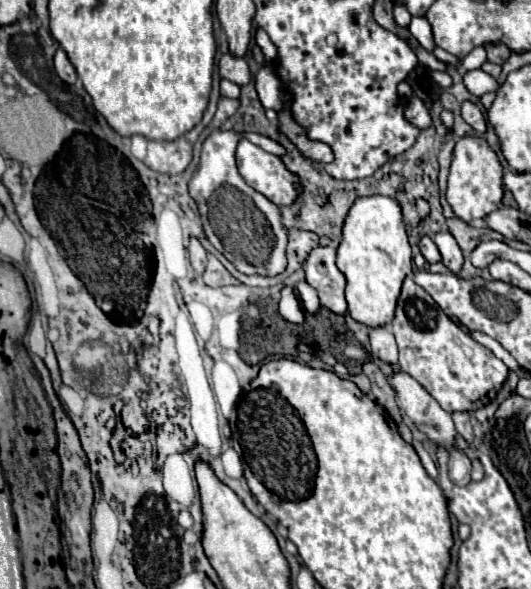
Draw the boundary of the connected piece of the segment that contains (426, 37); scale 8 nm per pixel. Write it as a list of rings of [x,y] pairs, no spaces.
[[[412,18],[408,30],[410,30],[410,34],[420,42],[420,46],[424,46],[426,50],[432,52],[432,48],[434,48],[432,28],[430,28],[430,24],[428,24],[426,18]]]

